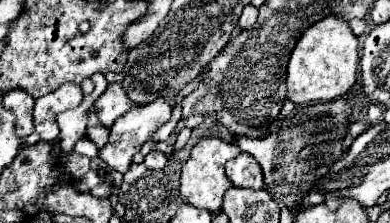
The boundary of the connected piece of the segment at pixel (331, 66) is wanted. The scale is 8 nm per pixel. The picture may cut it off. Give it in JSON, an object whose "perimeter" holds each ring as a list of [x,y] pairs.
{"perimeter":[[[328,16],[316,22],[294,48],[294,54],[288,62],[288,100],[294,104],[314,104],[314,102],[330,102],[348,94],[358,76],[358,38],[352,34],[346,20]]]}

